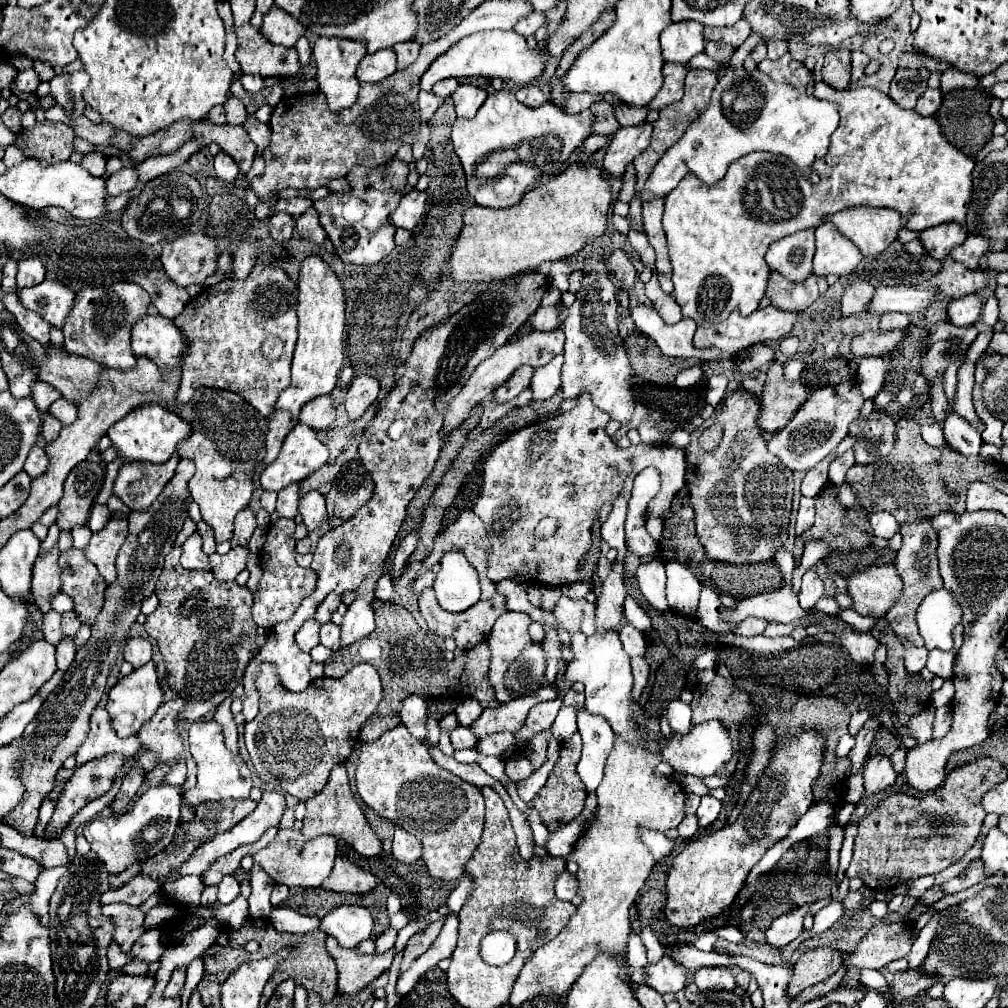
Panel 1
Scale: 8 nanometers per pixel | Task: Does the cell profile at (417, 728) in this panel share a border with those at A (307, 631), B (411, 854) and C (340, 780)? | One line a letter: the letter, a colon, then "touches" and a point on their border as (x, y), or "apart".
A: apart
B: apart
C: apart

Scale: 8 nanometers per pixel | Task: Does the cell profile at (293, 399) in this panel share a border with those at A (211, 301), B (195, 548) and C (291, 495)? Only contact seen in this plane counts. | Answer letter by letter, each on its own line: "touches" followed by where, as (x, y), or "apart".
A: touches (294, 347)
B: apart
C: apart

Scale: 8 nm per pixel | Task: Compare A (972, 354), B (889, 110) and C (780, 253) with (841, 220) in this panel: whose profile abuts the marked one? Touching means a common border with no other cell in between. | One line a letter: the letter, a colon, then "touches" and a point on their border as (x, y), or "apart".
A: apart
B: touches (872, 206)
C: apart

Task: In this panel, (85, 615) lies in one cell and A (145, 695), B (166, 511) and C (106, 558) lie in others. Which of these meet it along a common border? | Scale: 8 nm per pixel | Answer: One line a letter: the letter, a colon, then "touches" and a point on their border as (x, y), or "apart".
A: apart
B: touches (102, 605)
C: touches (96, 567)

